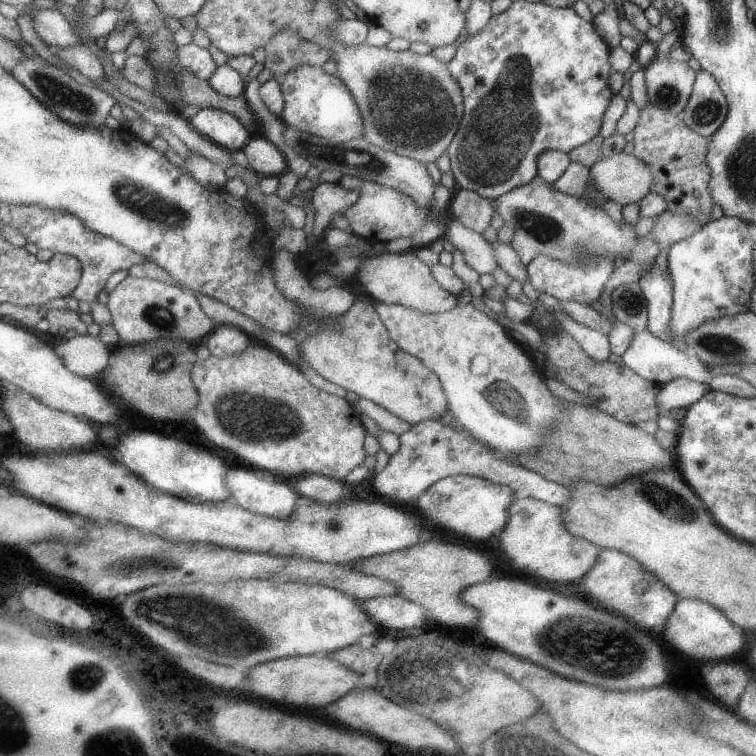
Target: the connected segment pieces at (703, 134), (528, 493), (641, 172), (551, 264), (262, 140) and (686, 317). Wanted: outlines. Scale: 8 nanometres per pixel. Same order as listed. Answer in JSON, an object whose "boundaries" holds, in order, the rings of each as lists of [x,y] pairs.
{"boundaries":[[[[709,72],[696,73],[689,99],[679,115],[683,124],[701,138],[710,138],[725,121],[726,100]]],[[[440,419],[419,422],[411,431],[400,436],[400,442],[401,450],[390,456],[385,469],[379,472],[373,481],[380,495],[397,500],[401,504],[409,504],[419,499],[437,482],[456,475],[478,477],[491,483],[509,486],[513,493],[559,508],[565,508],[569,504],[569,490],[566,487],[550,482],[537,472],[526,470],[505,458],[499,458],[489,447]]],[[[633,154],[600,157],[589,169],[597,191],[619,205],[638,203],[649,192],[653,176],[649,166]]],[[[537,254],[525,266],[525,272],[531,286],[537,292],[543,292],[557,300],[573,300],[577,304],[589,306],[593,301],[599,301],[603,286],[609,279],[609,274],[615,269],[613,260],[597,258],[596,264],[587,260],[587,264],[565,264],[545,254]]],[[[253,136],[243,152],[248,157],[250,170],[258,177],[281,177],[290,170],[283,152],[265,136]]],[[[723,215],[669,247],[667,268],[673,283],[667,336],[671,341],[678,338],[684,342],[689,330],[695,330],[707,320],[749,311],[755,280],[751,260],[743,260],[743,234],[739,218]]]]}

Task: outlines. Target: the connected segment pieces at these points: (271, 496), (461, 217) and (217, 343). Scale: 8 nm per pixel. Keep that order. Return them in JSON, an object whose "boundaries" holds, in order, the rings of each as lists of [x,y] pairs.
{"boundaries":[[[[247,465],[247,468],[231,468],[230,466],[227,480],[229,490],[232,492],[232,498],[236,504],[244,506],[252,513],[286,519],[296,512],[297,498],[301,494],[293,486],[285,484],[285,479],[271,479],[269,476],[269,473],[252,468],[249,465]]],[[[460,189],[457,195],[449,202],[448,208],[457,222],[461,222],[465,228],[481,233],[490,226],[493,208],[486,199],[477,196],[475,192]]],[[[218,325],[213,332],[202,340],[211,355],[225,358],[243,354],[251,347],[251,338],[244,330],[231,325]]]]}

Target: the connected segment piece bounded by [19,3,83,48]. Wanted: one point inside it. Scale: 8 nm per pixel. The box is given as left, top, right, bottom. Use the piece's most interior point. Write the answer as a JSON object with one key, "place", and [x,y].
{"place":[53,28]}

